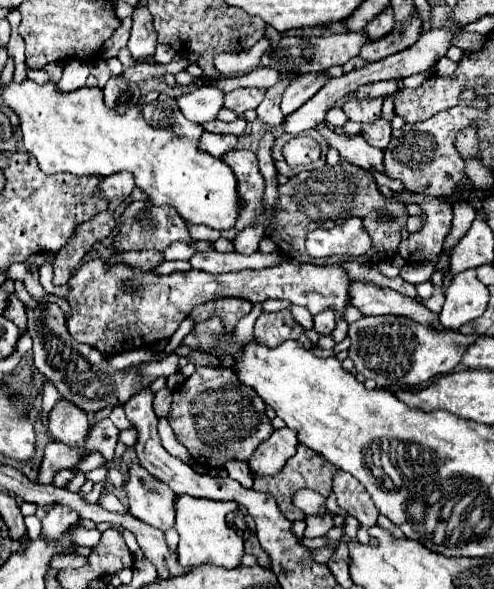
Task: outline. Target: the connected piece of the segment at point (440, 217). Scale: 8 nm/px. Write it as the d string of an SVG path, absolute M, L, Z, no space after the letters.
M407 190L393 192L393 196L387 196L387 200L399 202L403 206L417 204L423 210L423 214L427 216L425 226L419 232L409 234L403 240L403 246L399 244L397 254L403 260L407 260L409 264L435 260L441 254L443 240L445 240L445 236L451 230L451 220L453 220L451 204L447 204L443 198L431 198L431 196L423 196L423 194L411 194Z

